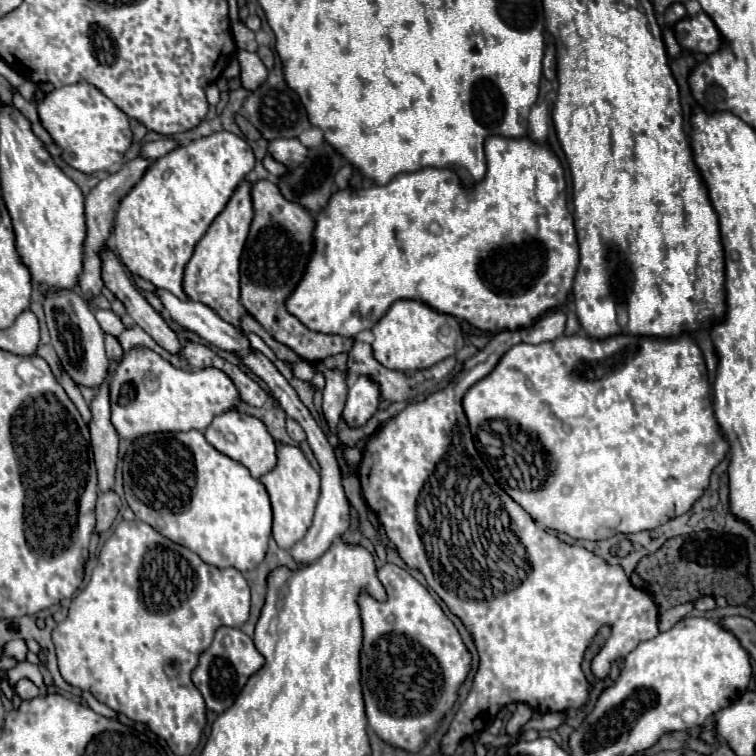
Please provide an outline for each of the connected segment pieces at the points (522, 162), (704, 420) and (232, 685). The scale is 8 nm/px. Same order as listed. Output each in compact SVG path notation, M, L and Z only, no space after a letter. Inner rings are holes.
M492 136L484 144L486 150L486 162L488 172L484 180L476 188L464 188L458 180L458 176L452 170L440 170L440 168L422 168L416 172L406 172L394 176L384 186L368 186L364 190L338 190L332 194L326 210L322 210L316 218L314 226L314 250L308 258L308 264L304 268L302 280L296 284L292 294L286 298L284 306L288 314L296 316L306 328L320 334L338 334L344 338L354 338L360 330L372 328L390 308L396 300L420 300L434 308L440 314L450 314L460 320L470 322L472 326L486 330L486 332L502 332L502 330L516 330L516 328L528 328L532 326L544 312L562 306L566 302L566 296L572 288L572 280L578 268L578 242L576 242L576 230L574 230L574 218L568 212L568 200L566 200L566 182L564 172L558 162L558 158L548 150L548 146L534 144L530 138L502 138Z
M624 334L606 338L606 340L592 340L588 336L562 336L562 338L556 338L550 342L542 342L542 344L516 344L500 358L496 368L486 378L478 380L472 388L468 388L468 392L464 394L462 406L464 406L464 414L468 418L470 430L478 428L472 434L476 450L482 456L488 470L492 472L492 476L498 478L500 482L504 482L504 492L510 494L510 498L514 502L518 502L532 516L532 520L536 524L546 526L548 530L556 530L560 534L568 534L576 540L608 540L620 532L636 534L642 530L654 530L654 528L666 524L668 520L688 512L692 508L692 504L706 490L712 470L728 454L728 442L716 430L716 420L714 420L714 412L712 412L712 404L710 404L710 386L708 386L706 364L704 364L700 348L688 334L684 334L680 338L666 338L666 340L646 338L646 336L624 336ZM540 446L542 446L542 450L546 450L546 454L550 454L550 460L540 450ZM538 458L544 458L542 472L538 468L538 464L540 464ZM520 484L538 484L538 486L542 484L542 486L536 490L536 488L522 488Z
M222 626L222 628L216 630L212 646L202 652L200 662L198 662L196 670L192 672L192 682L196 684L196 688L204 696L206 706L214 712L222 712L222 710L228 710L234 704L232 700L238 698L238 694L242 692L248 678L252 674L256 674L262 666L264 666L264 658L256 650L252 638L246 636L238 628Z

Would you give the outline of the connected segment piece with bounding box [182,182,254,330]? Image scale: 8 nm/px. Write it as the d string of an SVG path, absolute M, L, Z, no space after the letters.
M242 182L236 188L236 192L232 194L226 208L218 214L218 218L208 228L208 232L196 244L196 250L194 250L190 262L186 264L184 280L182 280L184 294L190 300L210 306L216 314L220 314L220 318L224 322L232 324L238 330L242 330L240 320L246 314L246 308L240 302L238 266L240 266L240 254L242 254L246 236L248 236L252 216L254 216L254 212L252 212L252 200L250 200L250 184Z

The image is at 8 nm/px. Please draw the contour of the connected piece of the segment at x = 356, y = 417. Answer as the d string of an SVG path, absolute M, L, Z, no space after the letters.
M366 376L356 378L348 388L346 408L342 412L344 422L350 428L358 428L358 426L366 424L374 416L374 412L378 408L378 400L380 400L380 390L378 390L376 382L372 382Z

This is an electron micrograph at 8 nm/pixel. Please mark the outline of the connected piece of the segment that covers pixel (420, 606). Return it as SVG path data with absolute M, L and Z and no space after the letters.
M384 564L378 578L386 588L386 600L380 602L368 592L360 592L358 598L364 630L360 682L366 716L384 742L416 752L424 746L426 732L454 706L458 688L470 670L470 654L430 592L406 570Z

